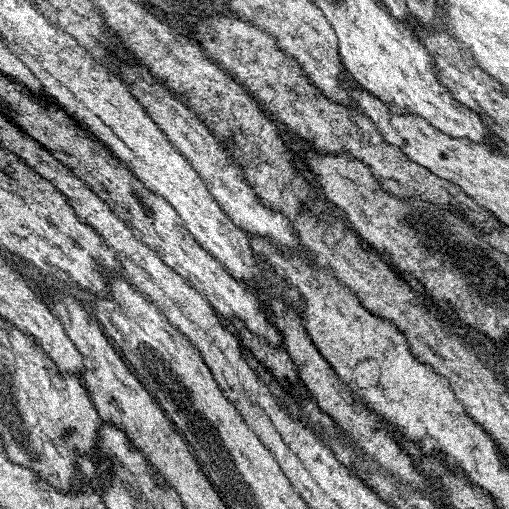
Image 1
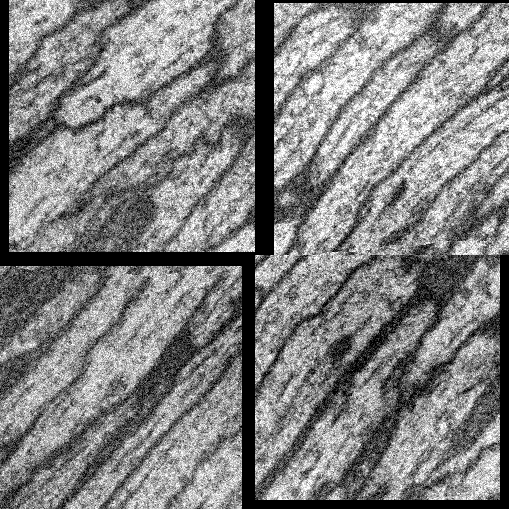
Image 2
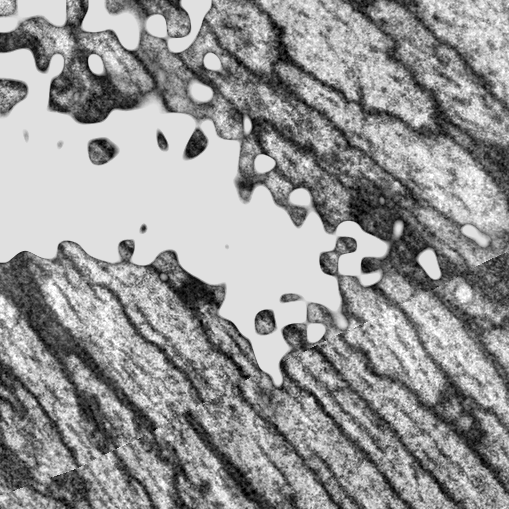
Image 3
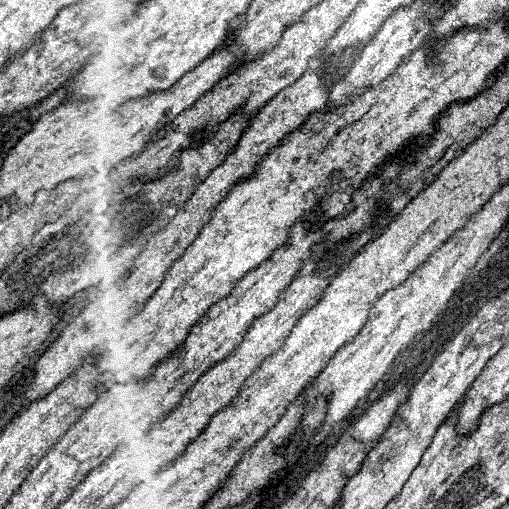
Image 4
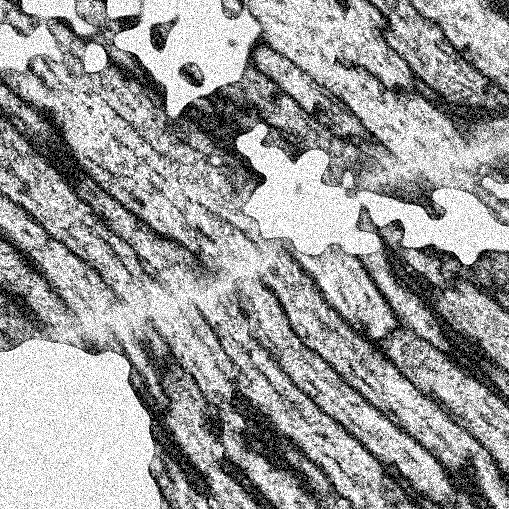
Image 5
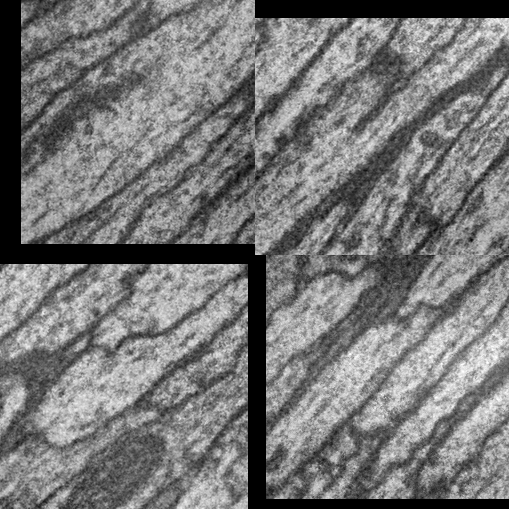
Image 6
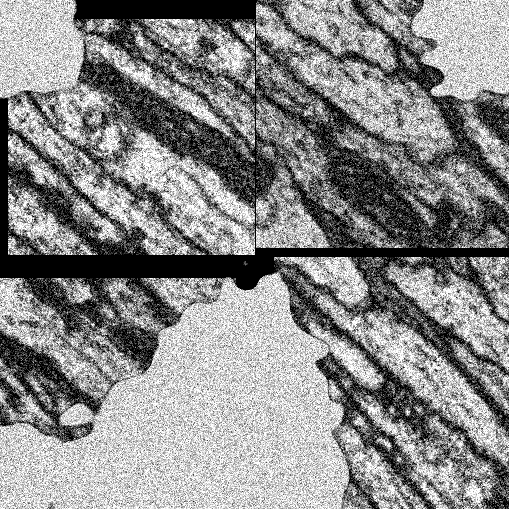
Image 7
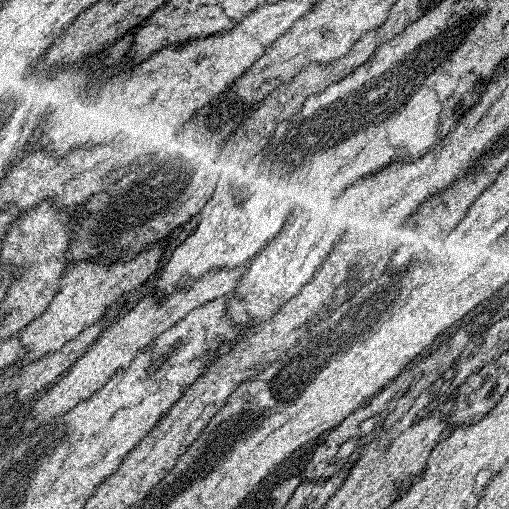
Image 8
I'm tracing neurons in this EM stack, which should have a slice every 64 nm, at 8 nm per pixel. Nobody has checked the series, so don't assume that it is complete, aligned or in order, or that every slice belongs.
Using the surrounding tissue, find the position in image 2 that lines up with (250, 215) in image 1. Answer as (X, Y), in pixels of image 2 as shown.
(291, 209)

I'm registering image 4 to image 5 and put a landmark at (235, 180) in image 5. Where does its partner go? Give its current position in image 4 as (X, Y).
(259, 175)

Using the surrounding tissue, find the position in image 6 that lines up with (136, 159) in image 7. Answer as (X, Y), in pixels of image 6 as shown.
(146, 129)

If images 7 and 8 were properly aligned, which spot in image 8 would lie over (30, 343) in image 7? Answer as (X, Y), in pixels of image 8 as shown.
(455, 309)

